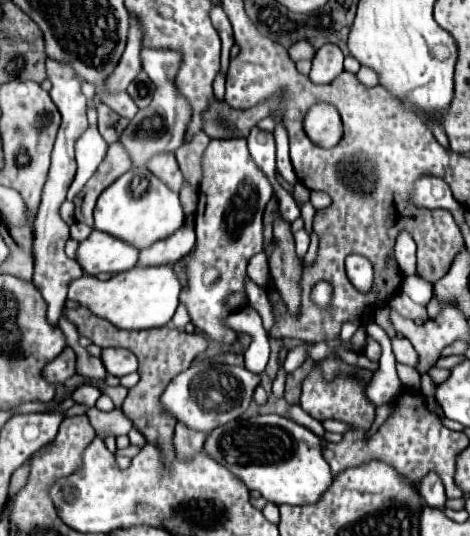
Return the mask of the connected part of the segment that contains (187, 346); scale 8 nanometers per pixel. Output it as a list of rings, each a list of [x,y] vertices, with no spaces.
[[[63,307],[63,313],[77,327],[77,333],[91,339],[97,347],[101,347],[101,349],[123,347],[137,355],[141,381],[129,389],[129,395],[121,407],[121,411],[133,421],[133,427],[137,427],[137,431],[143,433],[147,443],[161,445],[163,449],[165,449],[165,445],[173,445],[175,419],[167,417],[163,413],[163,409],[159,405],[159,397],[165,391],[165,387],[169,385],[169,381],[175,375],[179,375],[181,371],[185,371],[193,363],[193,359],[207,349],[207,339],[199,333],[185,333],[185,331],[179,331],[169,325],[157,327],[157,329],[143,329],[143,331],[123,331],[123,329],[113,327],[109,321],[91,315],[83,307],[77,307],[77,309]]]

